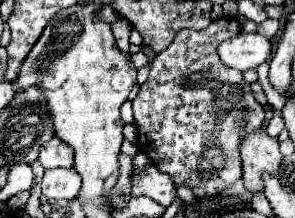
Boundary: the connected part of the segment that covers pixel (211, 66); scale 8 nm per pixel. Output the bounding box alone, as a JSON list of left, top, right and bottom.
[132,16,264,198]

